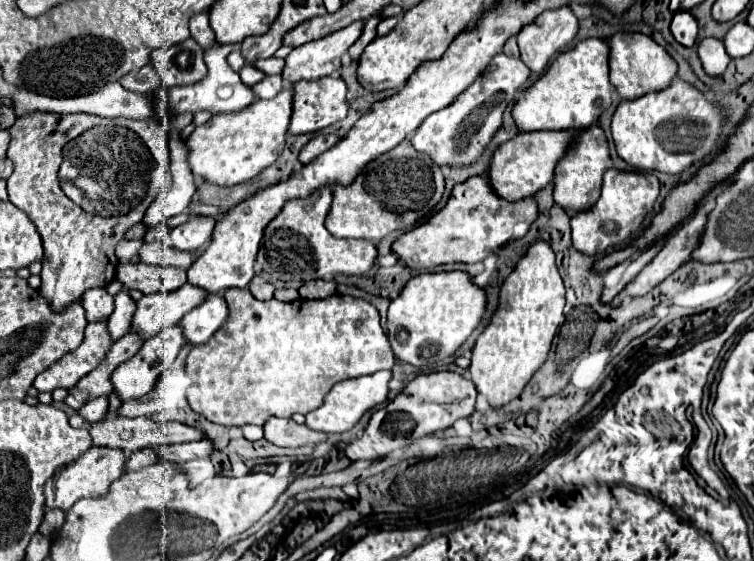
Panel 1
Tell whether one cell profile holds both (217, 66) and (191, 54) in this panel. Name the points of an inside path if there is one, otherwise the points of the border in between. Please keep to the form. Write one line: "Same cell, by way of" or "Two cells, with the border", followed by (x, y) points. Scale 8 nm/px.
Two cells, with the border (174, 87), (193, 84), (205, 78), (205, 75), (207, 74), (207, 66), (205, 65), (203, 59), (205, 51)

